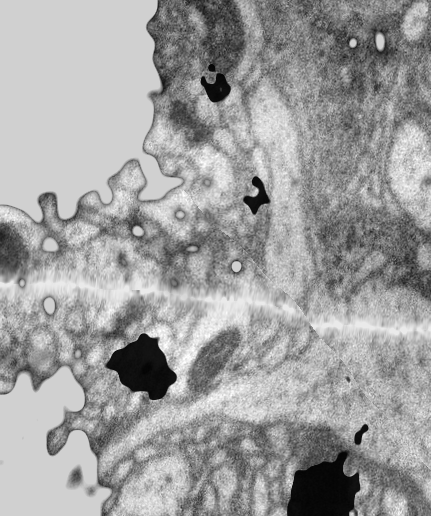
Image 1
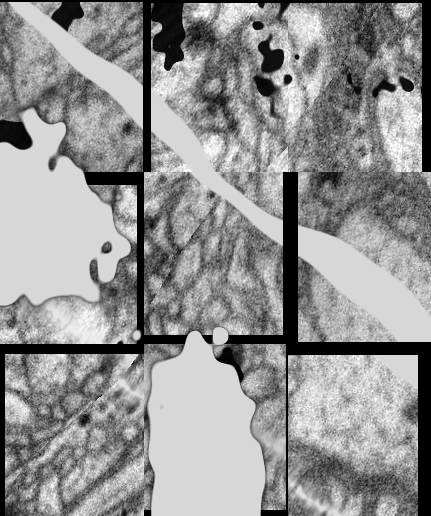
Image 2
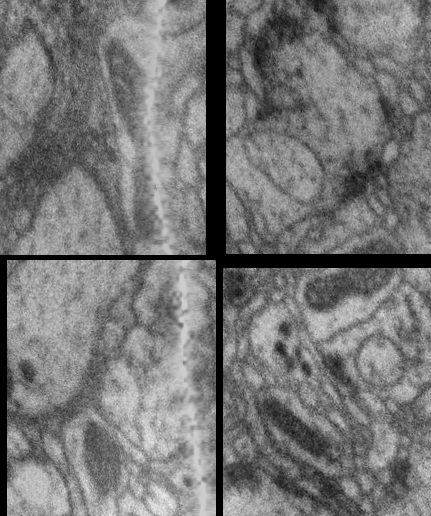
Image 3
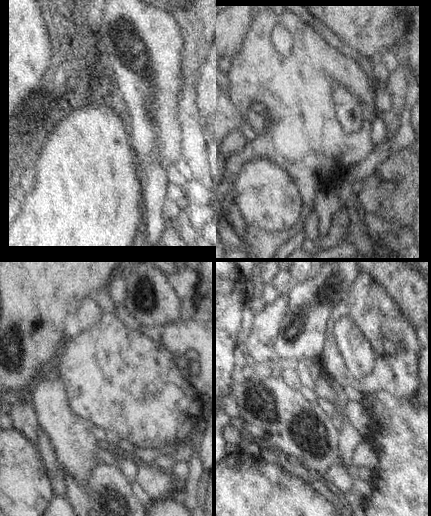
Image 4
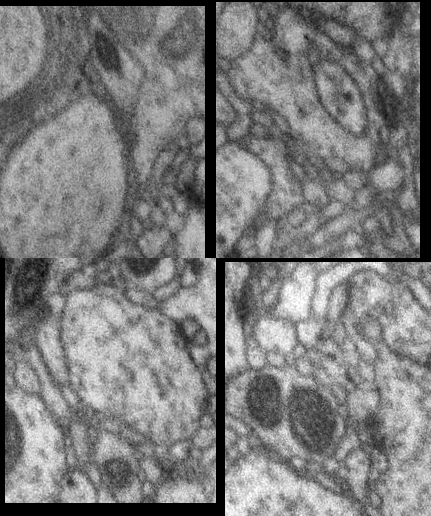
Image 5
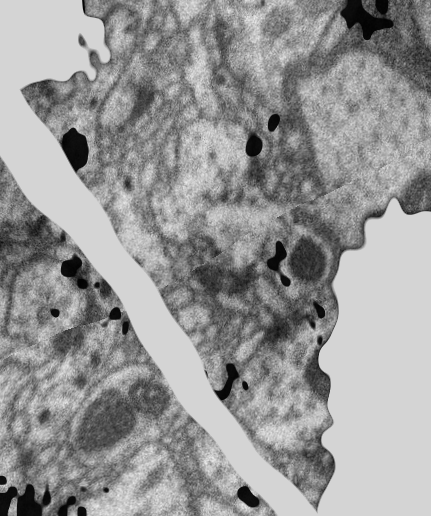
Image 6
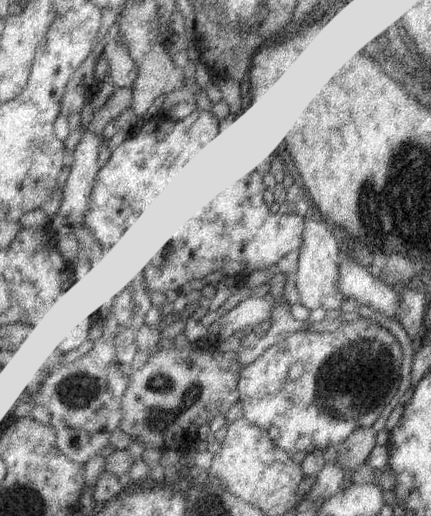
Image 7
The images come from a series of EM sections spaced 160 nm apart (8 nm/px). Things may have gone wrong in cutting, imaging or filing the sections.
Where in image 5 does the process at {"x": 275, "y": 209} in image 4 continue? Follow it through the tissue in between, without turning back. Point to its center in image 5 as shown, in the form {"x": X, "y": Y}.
{"x": 230, "y": 186}

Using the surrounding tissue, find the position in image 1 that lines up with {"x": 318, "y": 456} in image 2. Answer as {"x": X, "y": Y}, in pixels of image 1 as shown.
{"x": 328, "y": 410}

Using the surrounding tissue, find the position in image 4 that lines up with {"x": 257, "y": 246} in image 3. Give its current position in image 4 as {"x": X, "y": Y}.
{"x": 250, "y": 272}

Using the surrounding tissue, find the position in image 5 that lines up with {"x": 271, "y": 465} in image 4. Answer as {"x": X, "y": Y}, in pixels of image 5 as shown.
{"x": 285, "y": 479}

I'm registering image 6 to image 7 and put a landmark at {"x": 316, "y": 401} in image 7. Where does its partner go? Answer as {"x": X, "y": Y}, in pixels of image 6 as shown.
{"x": 307, "y": 388}

